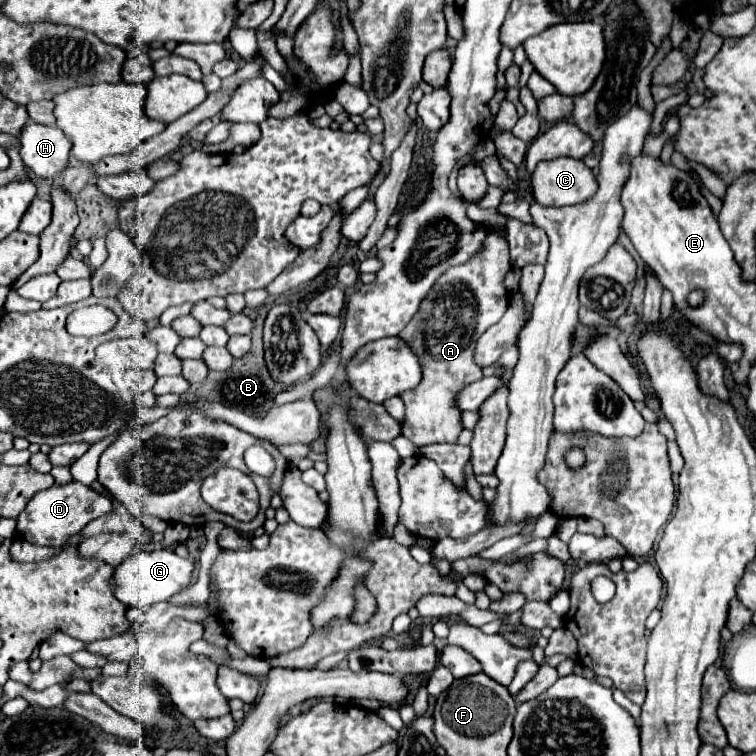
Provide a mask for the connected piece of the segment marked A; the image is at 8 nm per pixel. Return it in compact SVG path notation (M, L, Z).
M490 232L478 250L468 262L452 266L446 270L438 282L432 286L428 296L422 300L418 312L410 320L410 324L398 334L400 340L404 340L410 350L418 356L420 368L422 368L422 382L400 394L400 398L406 404L406 426L404 426L404 436L414 442L418 448L434 442L448 442L454 444L458 440L458 434L462 432L462 410L456 404L456 396L460 390L464 390L468 384L476 382L482 378L482 366L476 364L474 360L474 350L478 344L478 338L494 326L506 312L508 308L508 290L504 288L504 278L512 270L510 254L508 254L508 242L500 238L498 234Z

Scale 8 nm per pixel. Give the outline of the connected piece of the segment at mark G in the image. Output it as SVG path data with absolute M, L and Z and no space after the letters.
M168 548L138 550L138 552L134 550L132 554L126 556L126 560L122 564L118 564L118 568L114 568L110 584L112 584L114 596L120 602L124 602L126 606L136 606L140 610L148 610L152 604L168 600L170 596L174 596L176 592L186 588L190 584L192 570L194 570L194 564L190 560L176 556Z

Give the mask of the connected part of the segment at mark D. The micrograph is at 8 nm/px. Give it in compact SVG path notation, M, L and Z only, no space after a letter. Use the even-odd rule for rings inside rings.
M76 480L68 484L54 484L48 490L40 490L32 502L28 502L26 510L18 516L18 534L36 546L64 546L74 534L78 534L90 520L112 512L112 502L92 490L90 486L84 486Z

